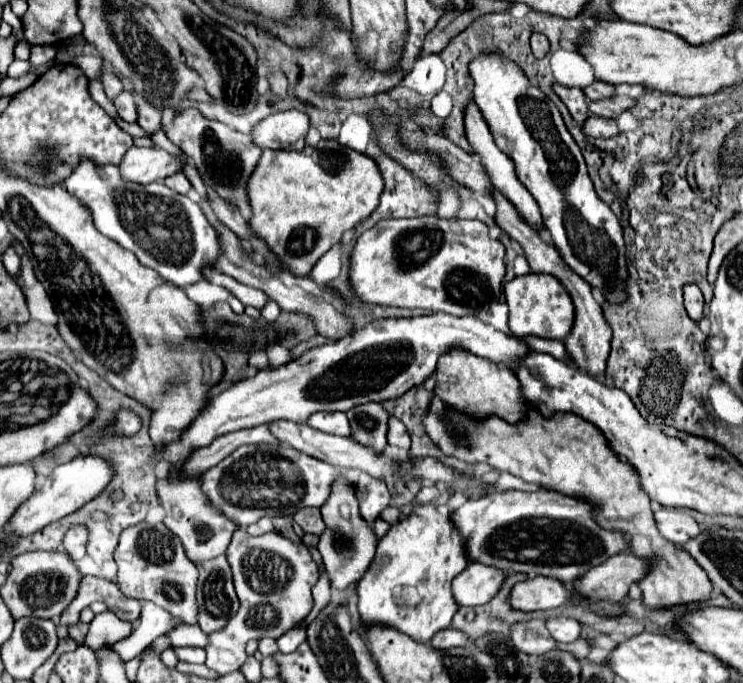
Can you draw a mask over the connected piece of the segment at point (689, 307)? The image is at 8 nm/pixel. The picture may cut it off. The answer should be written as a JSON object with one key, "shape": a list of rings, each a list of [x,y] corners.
{"shape":[[[696,284],[684,286],[684,304],[686,304],[686,312],[690,314],[690,318],[694,322],[698,322],[700,314],[704,312],[704,298],[702,298],[702,292]]]}

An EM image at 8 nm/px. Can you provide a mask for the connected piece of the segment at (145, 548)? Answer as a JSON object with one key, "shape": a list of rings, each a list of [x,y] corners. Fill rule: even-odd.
{"shape":[[[140,522],[124,530],[114,552],[114,560],[118,564],[118,586],[128,598],[152,600],[172,616],[180,618],[184,624],[198,624],[198,568],[188,562],[180,538],[176,538],[176,534],[172,534],[162,522]]]}

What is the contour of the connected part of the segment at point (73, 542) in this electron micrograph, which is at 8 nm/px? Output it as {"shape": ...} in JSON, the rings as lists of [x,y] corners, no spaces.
{"shape":[[[74,524],[64,538],[64,550],[74,558],[80,560],[86,554],[86,542],[88,542],[88,534],[86,534],[86,526],[84,524]]]}

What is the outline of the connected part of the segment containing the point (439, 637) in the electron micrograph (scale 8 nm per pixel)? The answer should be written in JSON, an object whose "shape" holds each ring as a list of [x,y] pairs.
{"shape":[[[448,628],[448,630],[442,630],[440,634],[436,634],[436,638],[432,638],[430,644],[436,650],[446,650],[446,648],[454,648],[454,646],[468,644],[468,636],[464,636],[460,630]]]}

